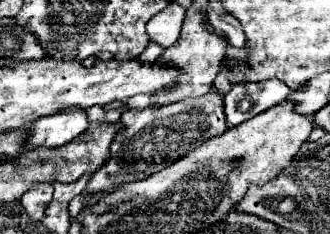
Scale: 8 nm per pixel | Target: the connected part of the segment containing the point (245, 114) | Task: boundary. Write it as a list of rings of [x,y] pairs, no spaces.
[[[280,80],[234,84],[224,98],[224,114],[228,126],[238,126],[256,114],[284,102],[288,92],[288,86]]]

